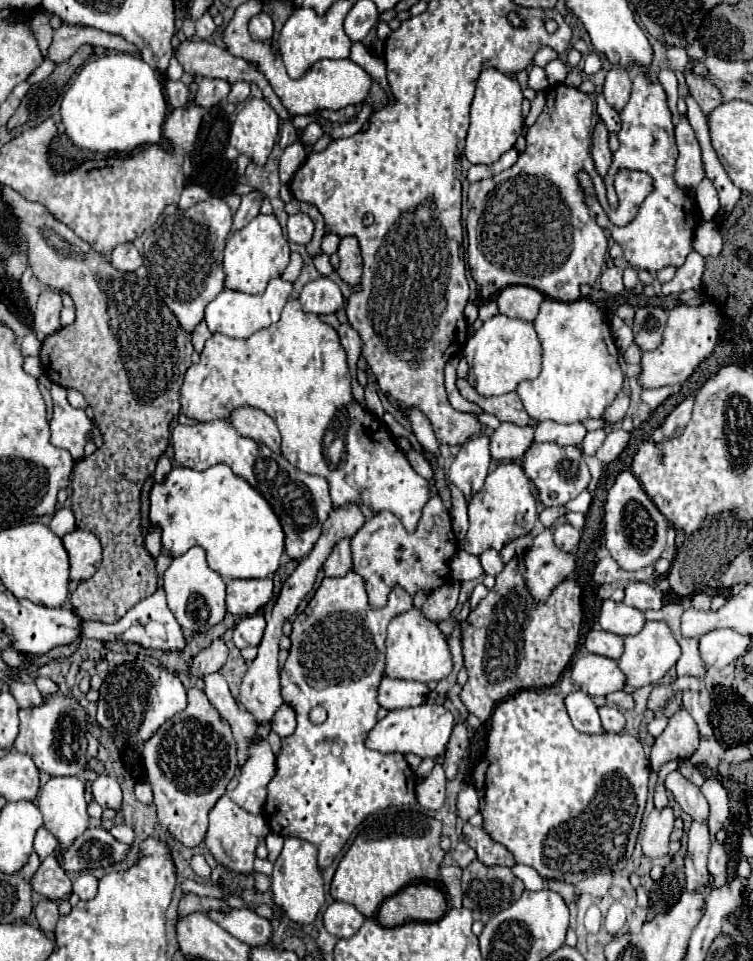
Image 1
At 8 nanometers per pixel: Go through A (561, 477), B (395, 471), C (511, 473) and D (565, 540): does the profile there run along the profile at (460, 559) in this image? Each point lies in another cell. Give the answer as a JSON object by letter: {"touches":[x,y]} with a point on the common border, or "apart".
{"A":"apart","B":"apart","C":{"touches":[469,552]},"D":"apart"}

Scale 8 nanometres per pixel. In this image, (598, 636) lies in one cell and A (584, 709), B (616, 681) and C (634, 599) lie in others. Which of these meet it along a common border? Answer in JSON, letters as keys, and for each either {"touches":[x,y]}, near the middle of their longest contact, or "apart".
{"A":"apart","B":{"touches":[600,655]},"C":"apart"}

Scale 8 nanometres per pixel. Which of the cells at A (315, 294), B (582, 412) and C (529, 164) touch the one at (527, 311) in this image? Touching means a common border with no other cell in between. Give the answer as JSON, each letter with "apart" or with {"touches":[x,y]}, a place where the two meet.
{"A":"apart","B":{"touches":[539,309]},"C":{"touches":[523,285]}}

